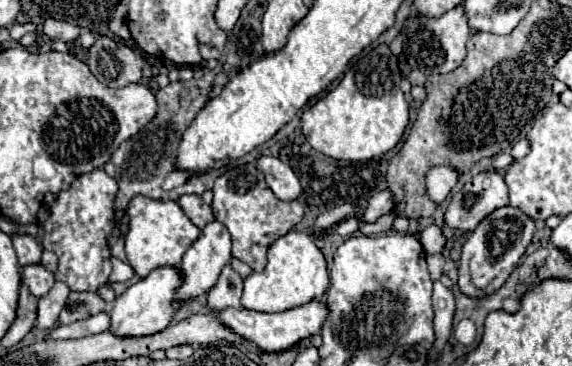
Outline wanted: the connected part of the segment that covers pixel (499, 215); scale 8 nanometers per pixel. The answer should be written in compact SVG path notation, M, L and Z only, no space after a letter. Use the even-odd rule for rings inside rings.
M502 206L486 216L472 236L462 246L460 266L458 266L458 288L462 294L470 298L486 298L502 288L510 272L520 262L526 252L530 240L534 236L534 220L522 214L522 210L514 210L512 206Z

